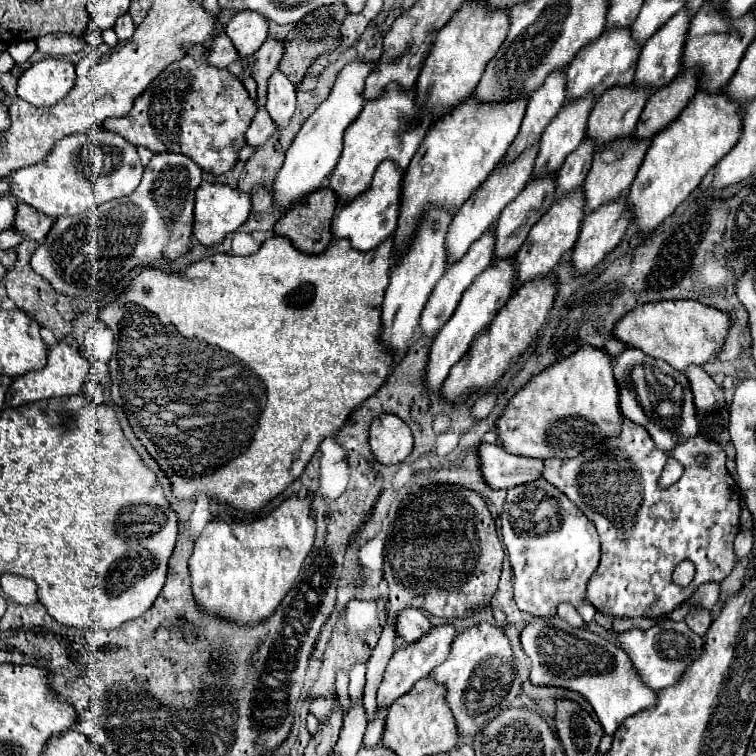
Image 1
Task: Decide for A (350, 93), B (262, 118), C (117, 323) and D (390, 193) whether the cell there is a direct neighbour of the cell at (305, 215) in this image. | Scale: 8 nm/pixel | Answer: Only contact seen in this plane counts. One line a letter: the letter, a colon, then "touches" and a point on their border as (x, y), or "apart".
A: touches (306, 195)
B: apart
C: touches (298, 249)
D: touches (331, 221)

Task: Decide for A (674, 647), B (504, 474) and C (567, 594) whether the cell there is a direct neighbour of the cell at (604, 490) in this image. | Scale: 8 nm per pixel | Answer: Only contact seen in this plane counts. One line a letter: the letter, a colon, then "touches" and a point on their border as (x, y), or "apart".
A: touches (605, 613)
B: touches (543, 468)
C: touches (595, 529)

